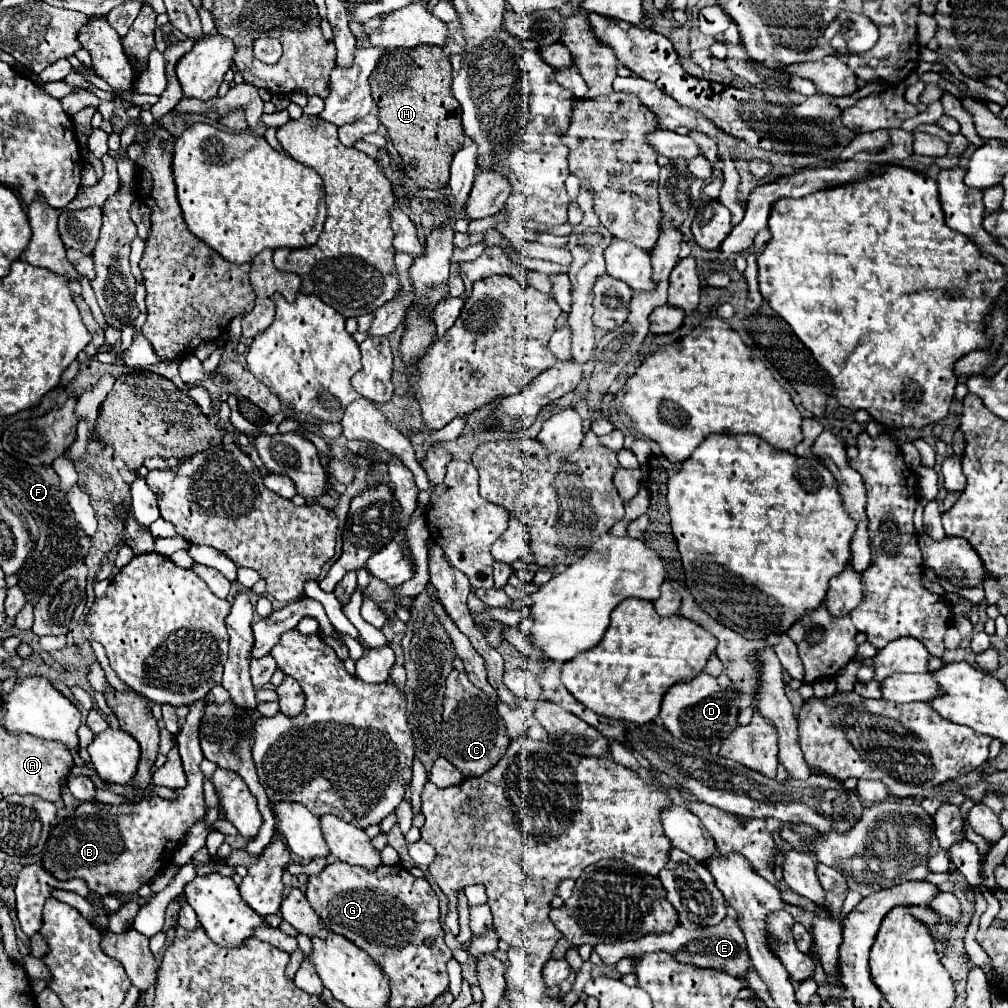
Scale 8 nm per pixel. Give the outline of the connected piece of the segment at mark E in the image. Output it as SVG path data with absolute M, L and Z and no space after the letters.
M727 907L727 917L717 927L703 927L693 931L675 927L675 931L669 935L647 935L645 939L637 939L633 943L601 943L595 947L595 953L601 957L605 965L615 965L619 959L641 957L651 951L669 951L677 955L677 959L681 959L683 963L695 967L713 967L717 971L727 971L729 975L737 977L745 977L749 969L749 953L745 951L745 937L737 927L737 915L733 915L731 907Z

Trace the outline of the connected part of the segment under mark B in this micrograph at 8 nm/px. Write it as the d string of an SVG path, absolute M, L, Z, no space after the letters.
M211 695L189 707L189 715L177 735L177 747L187 775L187 787L177 789L177 799L165 801L161 797L149 797L145 803L137 805L103 805L83 801L75 807L73 815L51 829L41 857L45 871L59 881L75 877L83 879L97 895L131 895L171 863L179 839L193 823L203 819L207 811L203 801L203 773L199 769L199 763L203 761L199 725L207 703L211 703Z

